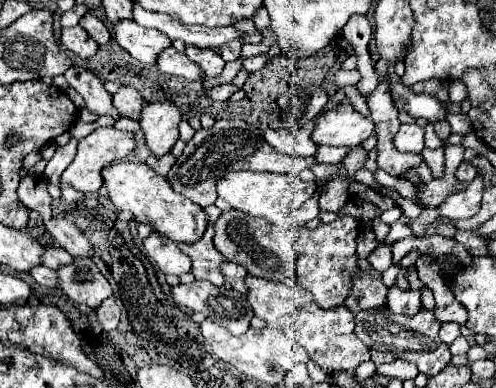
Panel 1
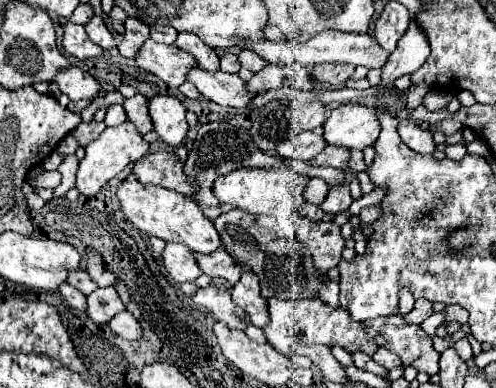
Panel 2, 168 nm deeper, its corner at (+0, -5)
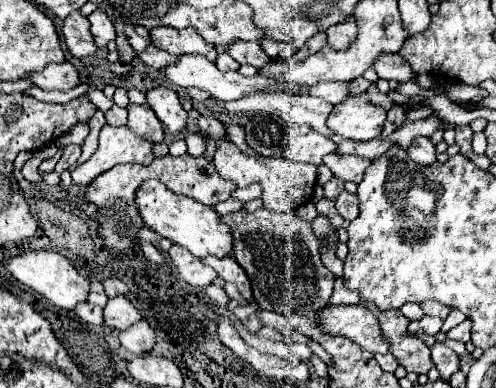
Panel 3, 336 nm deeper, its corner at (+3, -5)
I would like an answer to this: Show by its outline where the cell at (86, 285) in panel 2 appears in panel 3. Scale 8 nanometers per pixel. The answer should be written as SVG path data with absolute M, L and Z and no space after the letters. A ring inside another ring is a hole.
M92 282L92 288L90 288L86 300L88 300L90 304L98 304L98 306L104 306L104 304L106 304L108 296L104 294L104 288L102 288L100 282Z

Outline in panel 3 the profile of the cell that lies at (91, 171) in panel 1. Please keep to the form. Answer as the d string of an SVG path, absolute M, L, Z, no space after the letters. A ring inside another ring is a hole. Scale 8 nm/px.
M104 126L100 132L98 150L90 160L76 166L72 172L72 180L78 186L92 184L100 174L110 170L116 164L150 164L154 160L152 144L140 136L136 136L128 126Z

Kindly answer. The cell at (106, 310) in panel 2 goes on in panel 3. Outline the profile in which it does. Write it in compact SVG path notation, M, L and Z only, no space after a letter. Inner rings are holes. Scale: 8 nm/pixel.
M114 296L104 306L104 326L114 330L124 330L130 324L138 322L142 316L136 306L126 296Z

